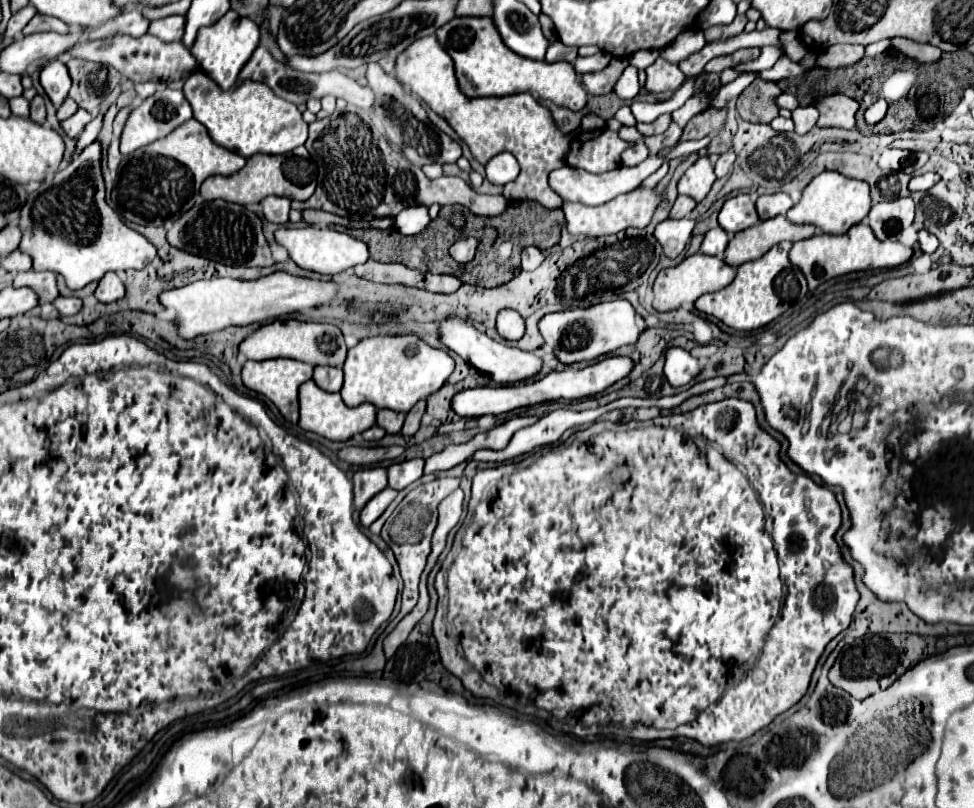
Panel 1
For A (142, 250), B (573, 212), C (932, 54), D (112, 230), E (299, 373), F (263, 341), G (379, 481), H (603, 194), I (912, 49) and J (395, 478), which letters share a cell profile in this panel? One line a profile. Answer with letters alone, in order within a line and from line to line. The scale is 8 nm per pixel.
A D
B
C I
E
F
G
H
J

